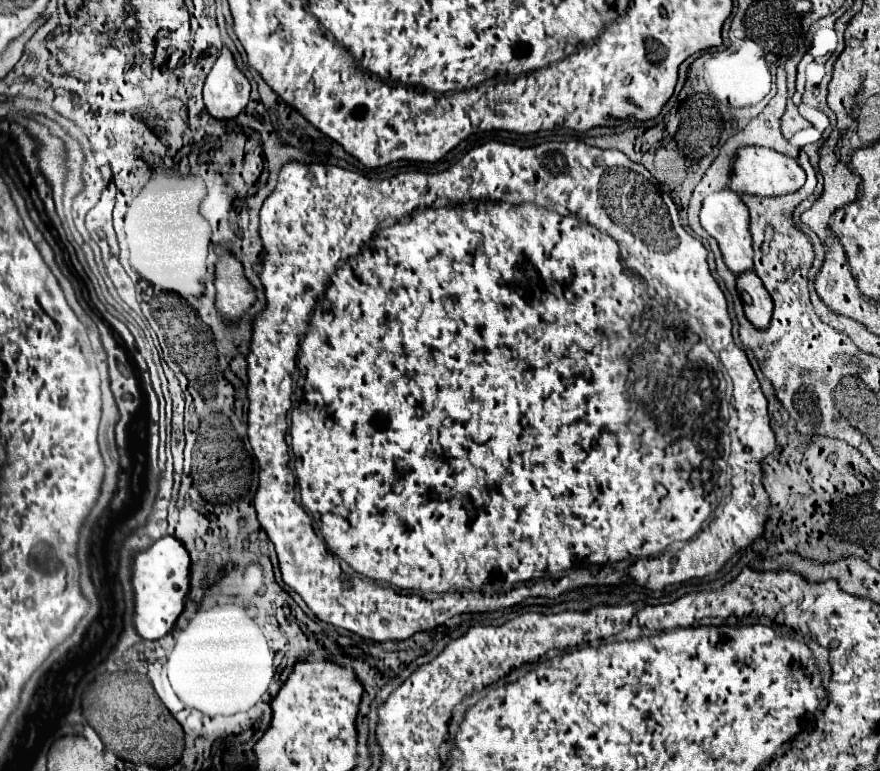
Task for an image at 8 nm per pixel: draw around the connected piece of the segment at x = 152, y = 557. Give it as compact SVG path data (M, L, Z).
M164 536L158 542L154 542L146 552L136 554L132 578L136 594L134 624L142 638L160 640L174 628L190 594L190 566L192 562L186 546L174 536Z

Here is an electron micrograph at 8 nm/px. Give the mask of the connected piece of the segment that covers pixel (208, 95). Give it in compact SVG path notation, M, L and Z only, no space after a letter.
M224 46L204 82L206 110L218 120L228 120L244 110L248 98L250 82L238 70L232 52Z

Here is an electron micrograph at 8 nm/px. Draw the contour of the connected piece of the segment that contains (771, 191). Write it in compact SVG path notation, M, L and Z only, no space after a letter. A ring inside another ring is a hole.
M762 146L740 148L730 174L730 190L738 194L756 194L756 196L788 194L802 188L804 182L806 182L806 172L792 156L776 152L772 148L762 148Z

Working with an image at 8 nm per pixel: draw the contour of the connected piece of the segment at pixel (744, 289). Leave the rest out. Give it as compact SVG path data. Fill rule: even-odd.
M746 270L740 276L736 276L736 286L740 292L746 318L754 326L766 328L772 318L772 298L766 292L762 280L752 270Z

